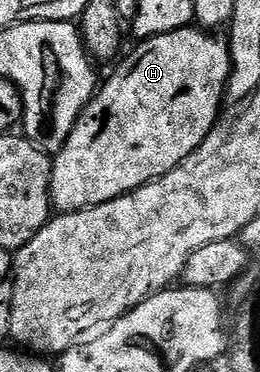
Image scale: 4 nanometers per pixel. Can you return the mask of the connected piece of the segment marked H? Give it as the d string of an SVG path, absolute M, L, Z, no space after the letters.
M189 26L182 30L174 30L170 34L158 34L148 40L140 40L139 43L137 43L137 48L134 49L124 61L121 59L119 63L115 65L117 68L113 70L112 77L110 77L105 84L103 81L103 83L97 87L96 93L92 95L92 101L82 110L82 114L78 118L74 130L70 130L70 138L66 138L64 147L55 153L54 159L52 160L50 194L52 196L53 209L55 209L57 213L81 212L87 208L102 206L102 202L110 202L114 198L138 190L142 186L146 186L150 182L162 178L170 170L177 168L183 160L190 158L190 154L194 154L194 150L198 150L198 146L202 146L202 142L205 138L211 134L213 128L217 127L219 120L216 119L220 116L220 107L225 107L228 79L232 73L232 59L230 58L228 41L221 37L219 40L216 36L219 35L209 34L205 29L199 26Z

